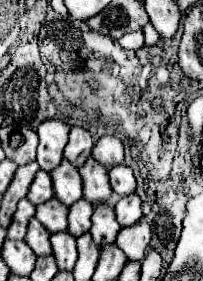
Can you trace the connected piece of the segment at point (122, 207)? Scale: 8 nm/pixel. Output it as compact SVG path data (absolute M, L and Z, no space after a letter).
M127 195L127 197L123 197L123 199L115 205L115 213L117 213L117 221L119 221L123 227L135 225L135 223L143 217L139 195Z

